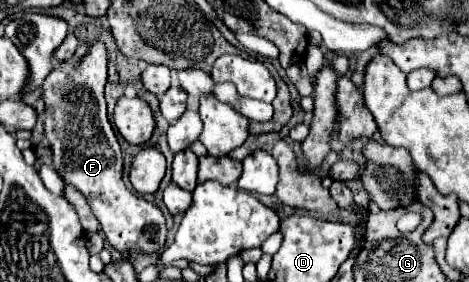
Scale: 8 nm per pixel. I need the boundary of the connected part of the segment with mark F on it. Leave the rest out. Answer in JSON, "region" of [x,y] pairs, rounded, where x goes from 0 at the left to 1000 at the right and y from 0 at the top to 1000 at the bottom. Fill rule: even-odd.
{"region":[[[200,142],[188,184],[158,227],[115,213],[115,255],[90,298],[90,355],[102,397],[94,475],[111,532],[115,603],[141,652],[179,688],[235,872],[252,894],[337,894],[354,858],[345,745],[281,688],[260,638],[264,560],[226,404],[226,227],[226,156],[213,142]]]}

